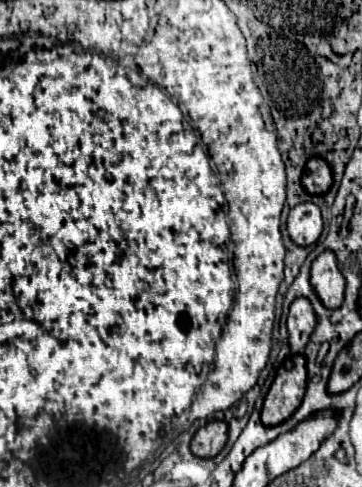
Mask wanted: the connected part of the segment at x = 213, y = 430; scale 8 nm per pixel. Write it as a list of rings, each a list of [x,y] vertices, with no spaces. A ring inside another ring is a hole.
[[[210,421],[196,431],[190,443],[190,451],[196,457],[216,457],[226,445],[228,427],[224,421]]]

